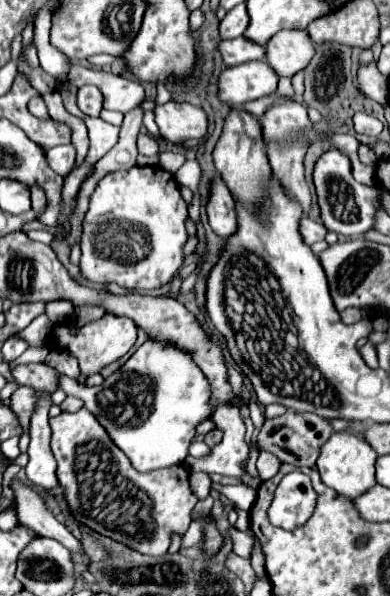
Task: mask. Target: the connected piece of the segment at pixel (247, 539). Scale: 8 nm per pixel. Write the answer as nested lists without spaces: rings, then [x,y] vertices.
[[[230,525],[228,535],[230,535],[230,539],[232,539],[234,553],[240,555],[240,557],[250,557],[252,547],[254,547],[254,539],[252,539],[252,535],[250,535],[250,533],[244,533],[244,531],[238,531],[234,525]]]

